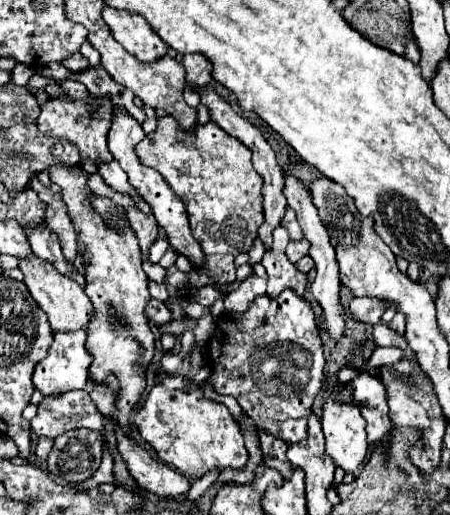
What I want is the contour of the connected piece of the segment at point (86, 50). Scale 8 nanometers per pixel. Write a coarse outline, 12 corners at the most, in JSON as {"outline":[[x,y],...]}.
{"outline":[[86,40],[80,53],[91,67],[100,64],[100,54]]}

